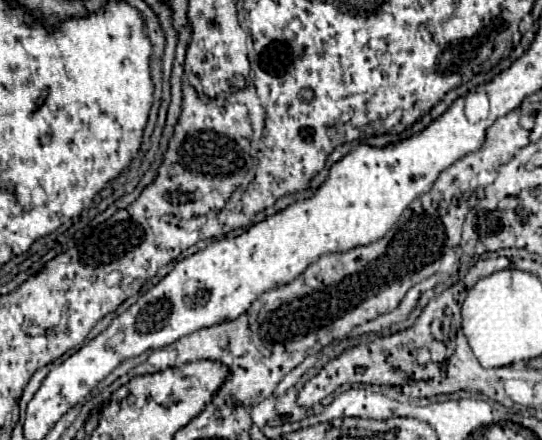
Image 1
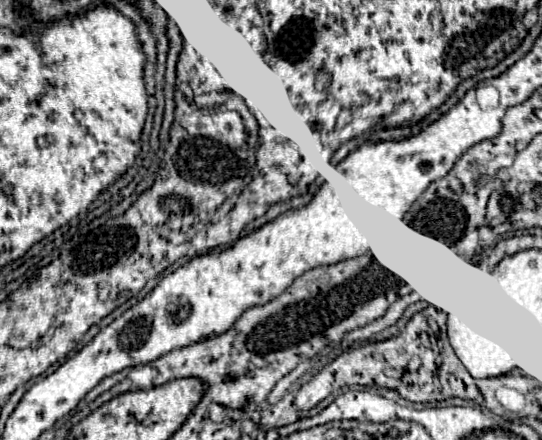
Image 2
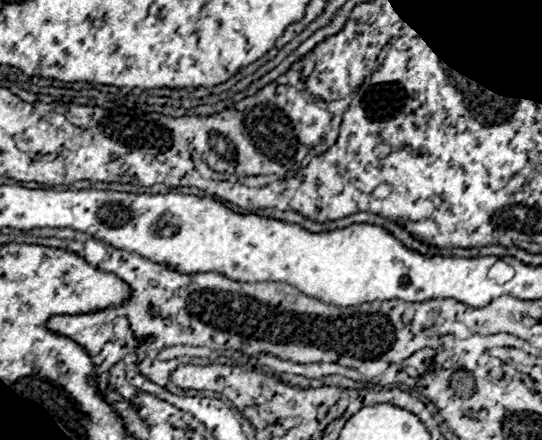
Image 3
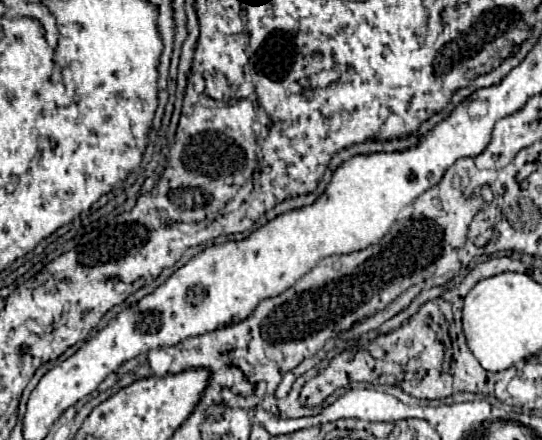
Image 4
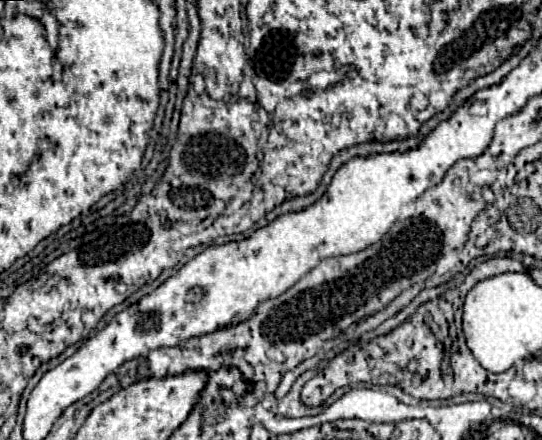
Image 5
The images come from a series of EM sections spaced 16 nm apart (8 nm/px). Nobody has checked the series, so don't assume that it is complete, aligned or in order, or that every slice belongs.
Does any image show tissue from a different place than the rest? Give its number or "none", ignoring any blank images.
none

